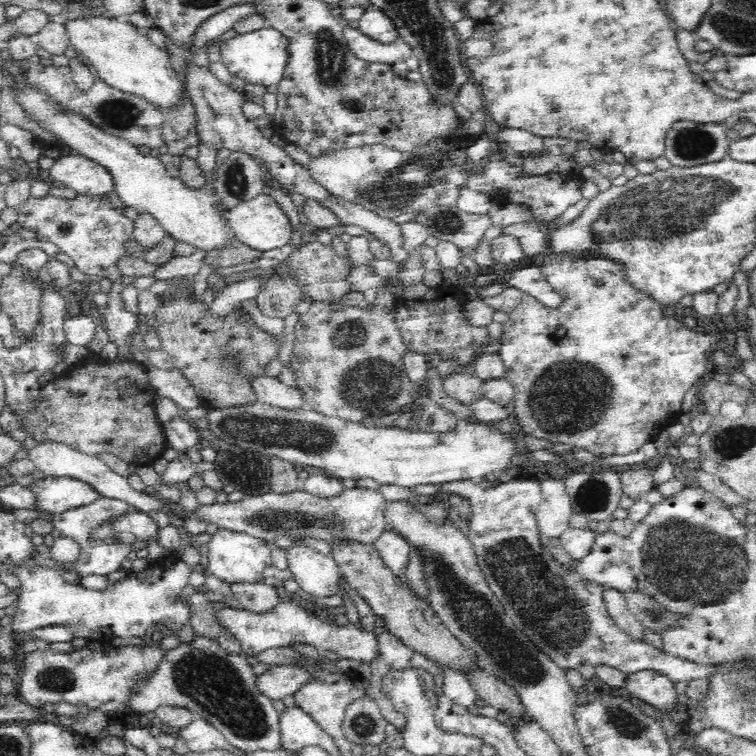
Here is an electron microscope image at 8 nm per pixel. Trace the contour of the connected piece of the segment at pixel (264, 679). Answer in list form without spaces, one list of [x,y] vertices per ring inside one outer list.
[[[297,663],[272,666],[258,676],[258,689],[272,700],[279,700],[296,694],[302,686],[310,684],[314,675]]]

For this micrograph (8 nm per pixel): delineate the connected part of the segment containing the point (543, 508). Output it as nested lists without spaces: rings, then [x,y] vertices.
[[[540,478],[542,500],[536,518],[541,537],[559,538],[570,526],[573,513],[570,495],[563,479]]]

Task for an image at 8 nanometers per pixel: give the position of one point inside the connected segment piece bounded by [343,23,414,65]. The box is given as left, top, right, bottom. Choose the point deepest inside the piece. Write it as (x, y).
(364, 47)

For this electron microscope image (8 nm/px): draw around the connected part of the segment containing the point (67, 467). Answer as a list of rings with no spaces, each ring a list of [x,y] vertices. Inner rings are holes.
[[[43,440],[42,442],[36,441],[34,448],[28,450],[27,452],[29,453],[29,459],[32,461],[35,468],[42,470],[44,474],[58,477],[61,477],[62,475],[70,475],[72,478],[82,479],[84,482],[90,483],[90,485],[92,485],[92,487],[100,493],[100,496],[124,500],[126,503],[134,506],[136,510],[144,513],[148,513],[150,511],[156,512],[156,510],[166,513],[168,502],[157,495],[150,495],[144,491],[136,491],[130,486],[130,483],[128,483],[128,478],[114,472],[96,455],[84,454],[82,451],[66,445],[66,443],[46,440]]]

